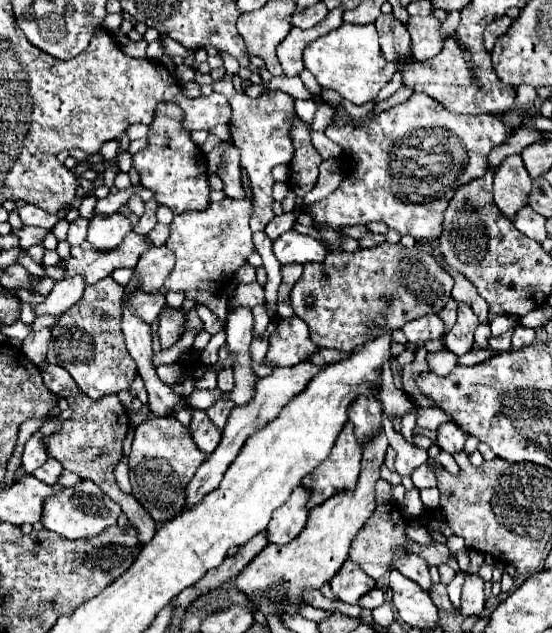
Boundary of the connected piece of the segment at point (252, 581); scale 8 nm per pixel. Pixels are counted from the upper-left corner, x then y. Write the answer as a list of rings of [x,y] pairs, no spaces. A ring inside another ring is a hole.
[[[378,434],[372,442],[364,444],[362,456],[362,470],[354,492],[340,492],[326,500],[324,504],[310,510],[306,528],[294,538],[290,544],[268,544],[238,576],[236,588],[248,596],[252,608],[258,608],[264,616],[268,614],[298,614],[300,604],[306,604],[304,590],[320,590],[328,584],[342,564],[348,560],[348,552],[352,546],[354,536],[366,524],[376,508],[374,500],[374,484],[380,478],[380,466],[384,462],[384,454],[388,448],[386,434]]]

